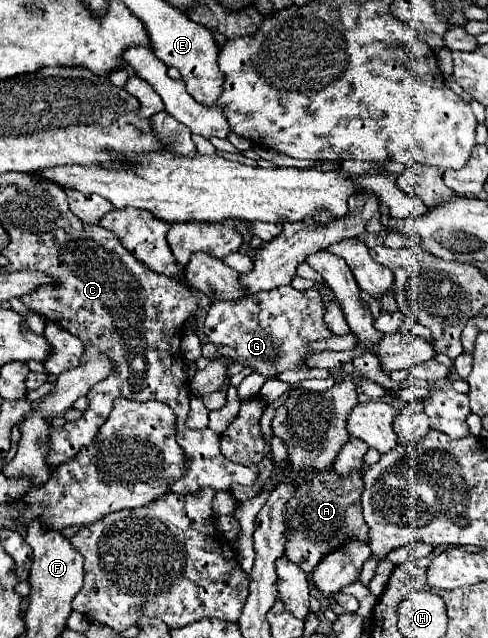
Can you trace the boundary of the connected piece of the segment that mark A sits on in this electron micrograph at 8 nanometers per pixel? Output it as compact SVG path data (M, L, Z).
M330 470L318 474L300 476L300 486L294 498L288 502L288 542L284 554L288 560L298 564L304 572L314 570L314 566L334 548L340 548L348 538L356 536L368 540L368 526L362 518L360 494L362 494L362 472L350 474L346 478L336 476Z

